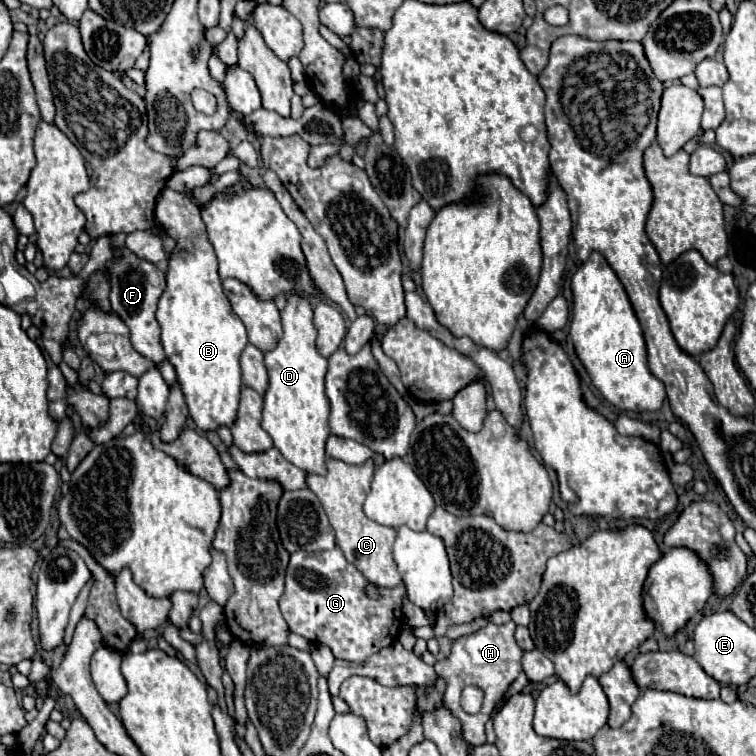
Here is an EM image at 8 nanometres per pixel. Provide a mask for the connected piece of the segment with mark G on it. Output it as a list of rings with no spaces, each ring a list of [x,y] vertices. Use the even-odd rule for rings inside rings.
[[[339,546],[327,552],[295,552],[291,554],[285,592],[279,600],[281,614],[287,620],[291,632],[301,634],[309,642],[327,644],[335,658],[347,662],[365,662],[371,654],[387,648],[399,636],[403,626],[401,598],[405,596],[405,586],[381,588],[383,598],[369,598],[363,588],[369,582],[363,574],[345,560]]]

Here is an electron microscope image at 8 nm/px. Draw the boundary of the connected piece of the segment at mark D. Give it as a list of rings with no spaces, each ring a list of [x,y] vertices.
[[[289,294],[287,306],[281,312],[283,322],[283,338],[279,340],[277,348],[265,354],[265,366],[269,372],[269,388],[265,392],[265,406],[263,406],[263,430],[273,438],[275,448],[297,468],[305,470],[307,474],[325,474],[325,442],[329,438],[329,400],[325,396],[325,372],[327,372],[327,358],[323,358],[315,348],[317,330],[313,326],[313,306],[307,298]]]

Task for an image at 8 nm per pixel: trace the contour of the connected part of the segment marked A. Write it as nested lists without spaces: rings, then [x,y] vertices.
[[[593,252],[591,258],[579,266],[571,280],[571,290],[573,309],[568,338],[573,342],[575,354],[585,366],[593,386],[619,410],[659,410],[665,400],[665,386],[649,372],[647,348],[639,320],[623,284],[599,252]]]

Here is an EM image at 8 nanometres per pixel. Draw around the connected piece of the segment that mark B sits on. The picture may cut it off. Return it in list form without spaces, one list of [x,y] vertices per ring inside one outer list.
[[[165,188],[155,206],[155,220],[165,234],[177,238],[177,248],[169,254],[167,288],[157,308],[165,358],[177,372],[177,380],[195,426],[205,432],[231,426],[237,416],[243,386],[239,356],[247,346],[245,326],[239,316],[233,314],[231,304],[223,294],[217,274],[217,258],[211,244],[195,246],[189,242],[189,236],[195,230],[205,232],[199,208],[189,200],[189,196]]]

